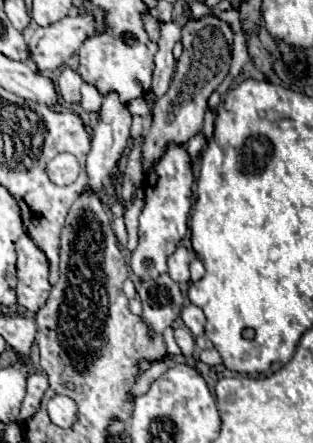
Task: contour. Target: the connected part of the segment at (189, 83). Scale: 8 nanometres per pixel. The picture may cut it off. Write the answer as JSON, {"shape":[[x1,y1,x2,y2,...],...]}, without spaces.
{"shape":[[218,16,188,20,182,26,180,42,184,46,184,52,178,60,178,68,172,78,170,90,162,98,156,98,154,102,152,126,144,140,144,170,148,170,160,158,160,154,168,148,168,144,184,144,196,132,202,130,208,98,226,78,230,68,232,40,234,40,234,30]]}

